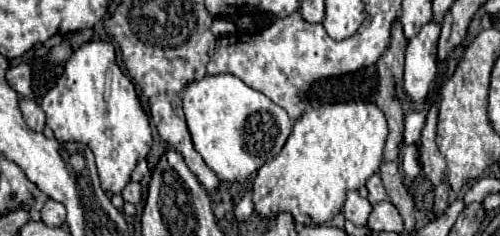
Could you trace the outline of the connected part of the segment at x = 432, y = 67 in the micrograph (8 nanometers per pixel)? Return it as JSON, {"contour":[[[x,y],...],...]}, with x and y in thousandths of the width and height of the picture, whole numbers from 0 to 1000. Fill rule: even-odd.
{"contour":[[[854,97],[830,165],[814,182],[810,216],[810,318],[806,318],[806,386],[818,436],[838,436],[854,411],[870,326],[874,326],[874,174],[882,114],[874,97]]]}

